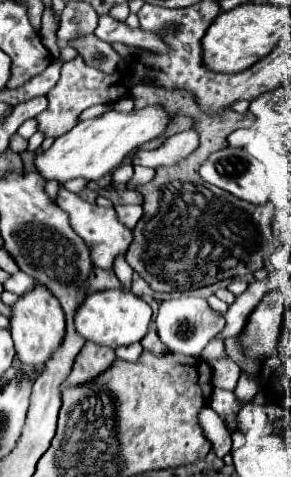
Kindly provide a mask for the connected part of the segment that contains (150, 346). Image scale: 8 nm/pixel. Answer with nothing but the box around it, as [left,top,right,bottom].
[140,328,168,354]

